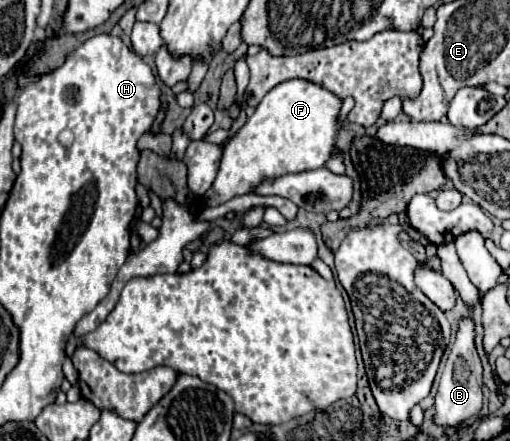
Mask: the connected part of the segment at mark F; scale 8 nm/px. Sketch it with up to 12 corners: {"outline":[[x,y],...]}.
{"outline":[[293,78],[227,142],[205,194],[325,166],[341,98]]}

